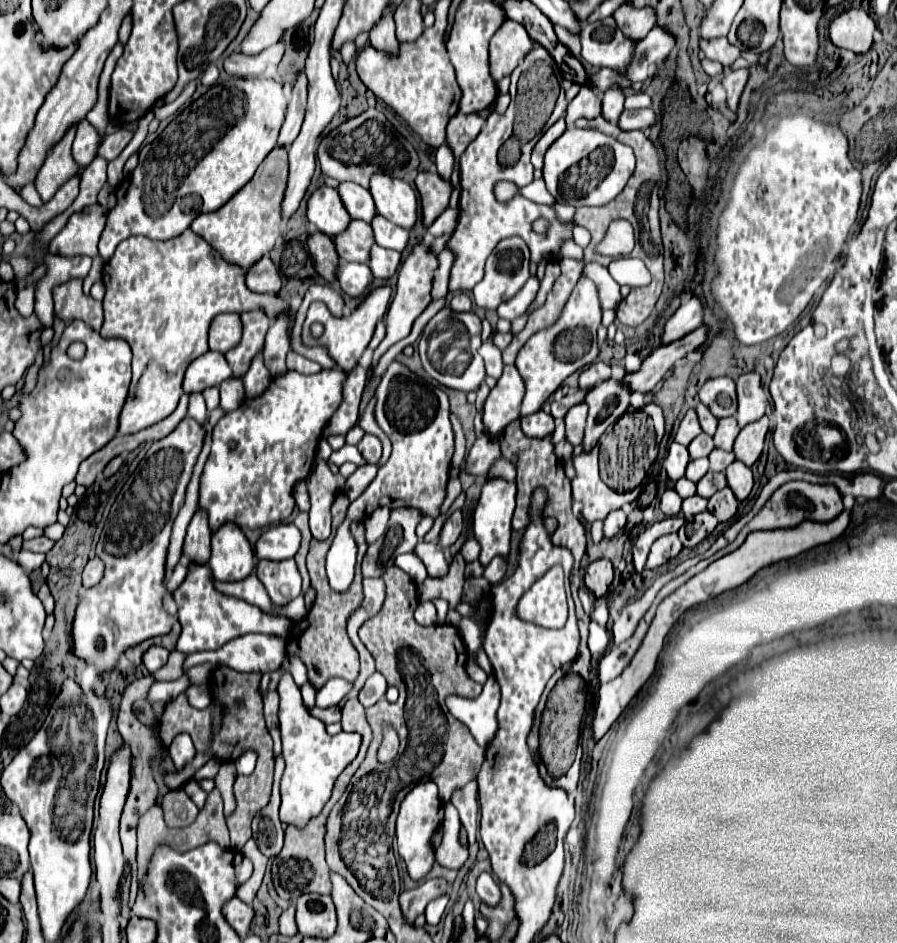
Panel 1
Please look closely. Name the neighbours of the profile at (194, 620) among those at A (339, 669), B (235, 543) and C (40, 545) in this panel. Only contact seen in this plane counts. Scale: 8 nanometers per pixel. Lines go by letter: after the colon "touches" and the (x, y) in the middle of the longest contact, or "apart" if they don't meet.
A: touches (290, 631)
B: touches (210, 571)
C: apart

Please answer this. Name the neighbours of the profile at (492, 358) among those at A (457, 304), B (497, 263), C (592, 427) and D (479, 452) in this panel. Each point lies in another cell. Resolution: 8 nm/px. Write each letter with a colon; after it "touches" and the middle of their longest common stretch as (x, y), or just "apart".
A: apart
B: apart
C: apart
D: apart

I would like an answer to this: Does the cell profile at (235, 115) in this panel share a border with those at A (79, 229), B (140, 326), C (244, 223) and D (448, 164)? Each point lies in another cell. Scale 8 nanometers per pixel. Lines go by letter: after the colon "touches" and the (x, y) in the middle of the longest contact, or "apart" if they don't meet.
A: touches (104, 226)
B: touches (148, 237)
C: touches (236, 192)
D: apart

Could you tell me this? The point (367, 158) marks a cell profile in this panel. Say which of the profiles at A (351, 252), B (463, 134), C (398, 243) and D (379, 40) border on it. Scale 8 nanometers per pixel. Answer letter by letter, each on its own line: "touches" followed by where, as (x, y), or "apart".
A: apart
B: apart
C: apart
D: apart

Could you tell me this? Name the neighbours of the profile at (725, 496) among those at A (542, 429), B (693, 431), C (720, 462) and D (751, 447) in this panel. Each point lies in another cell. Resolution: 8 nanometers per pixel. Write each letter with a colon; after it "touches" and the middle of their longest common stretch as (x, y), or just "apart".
A: apart
B: apart
C: apart
D: apart

